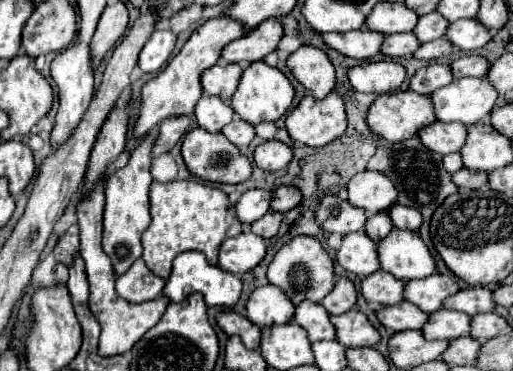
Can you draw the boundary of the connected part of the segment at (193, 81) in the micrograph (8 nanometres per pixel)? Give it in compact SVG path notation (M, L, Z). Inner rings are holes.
M224 16L212 18L208 22L204 22L198 32L194 32L190 36L190 40L184 44L184 48L178 52L178 56L174 56L166 70L160 72L158 76L154 76L152 80L148 80L142 86L142 102L140 102L140 112L138 112L138 120L134 124L132 134L136 138L142 138L148 130L152 130L154 126L158 126L162 120L170 118L170 116L190 116L194 110L194 104L200 100L202 96L202 84L200 84L200 76L206 68L212 68L222 52L222 46L226 46L228 42L244 36L246 32L242 32L240 24L234 24L234 20L226 20Z

